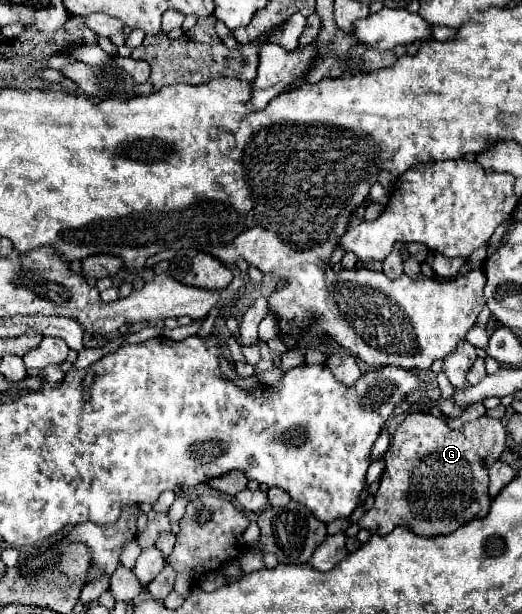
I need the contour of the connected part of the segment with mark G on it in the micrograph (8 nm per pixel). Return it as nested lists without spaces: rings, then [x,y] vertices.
[[[410,413],[392,435],[390,449],[384,455],[386,469],[382,473],[378,493],[374,495],[374,507],[368,513],[364,513],[364,517],[358,521],[358,527],[384,537],[394,527],[406,525],[416,535],[434,537],[452,533],[472,519],[486,517],[492,503],[488,495],[488,469],[500,459],[504,447],[506,447],[506,429],[498,419],[482,415],[476,421],[464,423],[460,431],[454,431],[442,419],[424,413]]]

